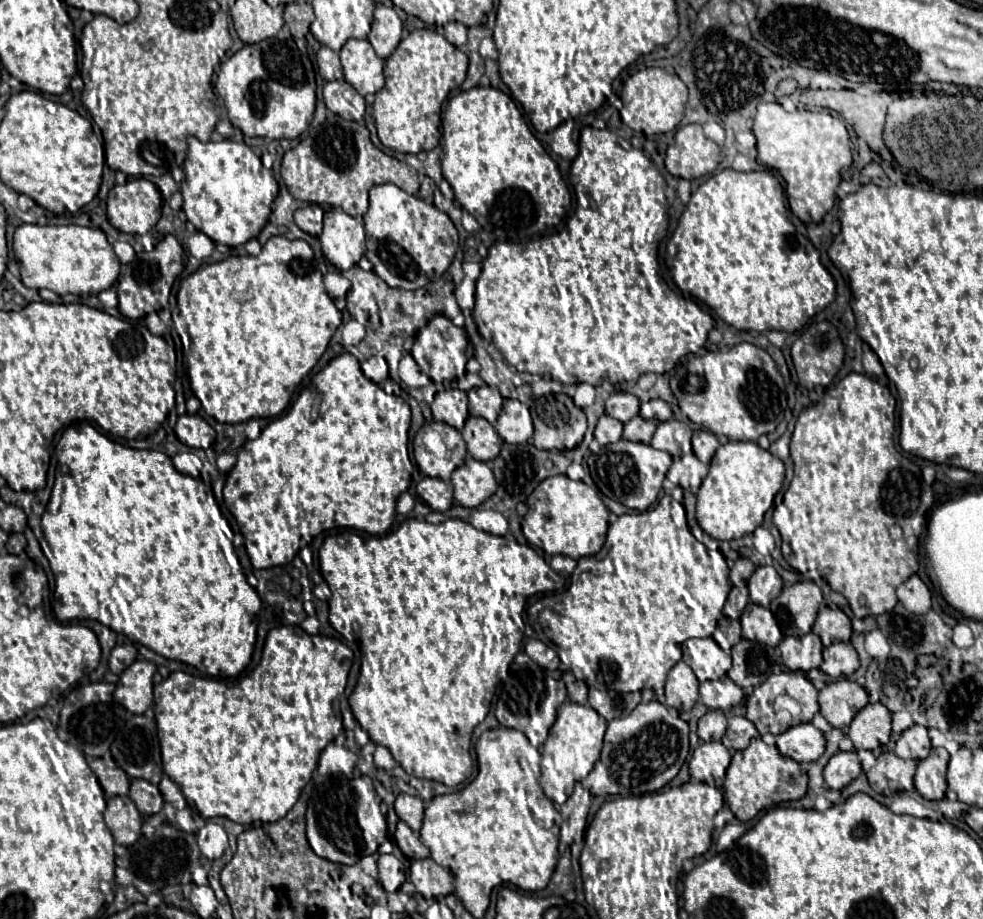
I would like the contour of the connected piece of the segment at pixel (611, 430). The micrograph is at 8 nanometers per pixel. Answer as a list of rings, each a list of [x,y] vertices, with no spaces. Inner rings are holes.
[[[603,415],[599,417],[599,423],[595,427],[595,439],[599,445],[609,445],[609,443],[617,443],[623,435],[623,423],[609,417],[609,415]]]

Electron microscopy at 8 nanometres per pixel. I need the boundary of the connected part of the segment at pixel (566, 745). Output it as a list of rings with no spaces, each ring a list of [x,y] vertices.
[[[565,701],[559,707],[557,721],[553,723],[547,741],[543,743],[541,761],[541,787],[545,795],[555,803],[563,805],[569,795],[573,793],[573,785],[587,777],[593,769],[595,761],[599,759],[603,747],[603,735],[607,729],[607,721],[589,705],[579,705],[573,701]]]

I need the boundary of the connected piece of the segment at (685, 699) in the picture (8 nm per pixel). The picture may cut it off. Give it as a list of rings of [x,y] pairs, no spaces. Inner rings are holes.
[[[679,661],[667,675],[665,683],[665,697],[667,705],[675,707],[677,711],[689,711],[697,697],[699,697],[699,681],[691,667]]]

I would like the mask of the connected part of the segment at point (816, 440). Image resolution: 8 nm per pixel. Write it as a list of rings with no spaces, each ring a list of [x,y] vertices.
[[[849,373],[843,381],[839,381],[833,387],[833,390],[829,389],[823,398],[829,398],[829,400],[821,400],[817,402],[817,405],[807,407],[799,415],[799,419],[795,423],[795,431],[793,431],[793,439],[791,439],[791,459],[793,459],[794,463],[794,477],[791,485],[785,491],[782,504],[774,507],[772,520],[778,531],[781,531],[781,539],[783,539],[781,551],[783,551],[783,557],[791,563],[791,567],[797,573],[800,573],[804,579],[815,582],[823,593],[825,590],[824,585],[829,583],[829,587],[833,591],[845,595],[845,599],[849,601],[849,607],[855,613],[855,617],[859,617],[859,619],[871,617],[871,615],[877,617],[877,615],[893,611],[893,607],[897,605],[895,589],[901,583],[905,583],[911,575],[915,575],[917,569],[919,569],[917,543],[919,543],[924,526],[926,525],[927,511],[934,506],[934,493],[930,485],[921,481],[921,469],[895,449],[893,439],[895,431],[895,399],[889,393],[887,387],[883,387],[877,381],[871,381],[871,379],[867,379],[867,377],[859,375],[859,373]]]

